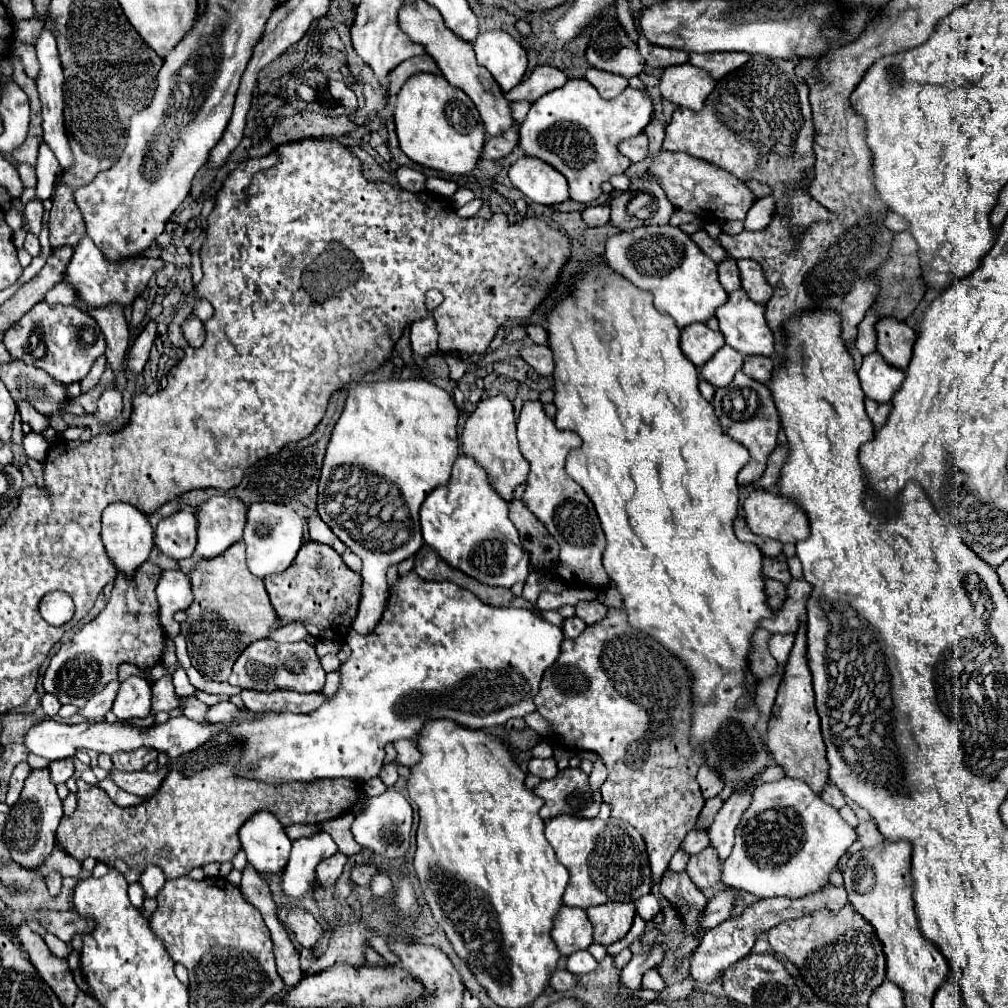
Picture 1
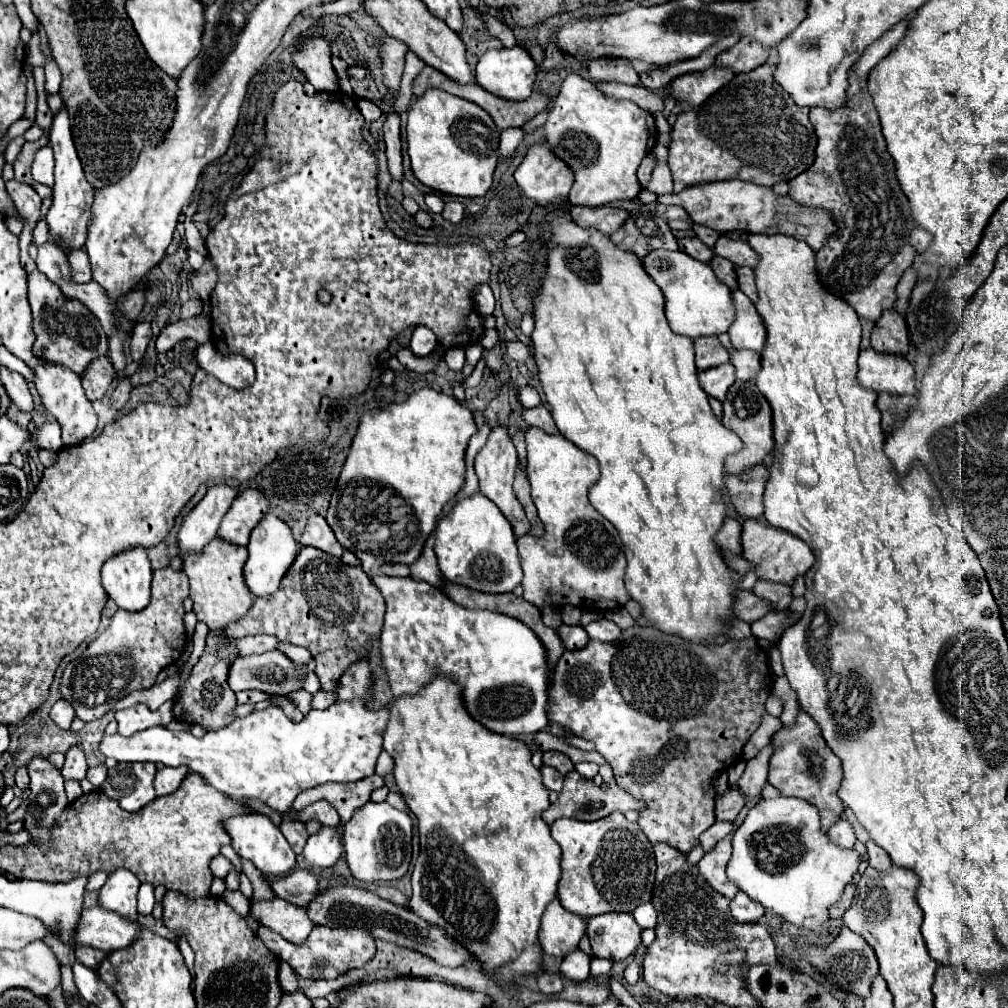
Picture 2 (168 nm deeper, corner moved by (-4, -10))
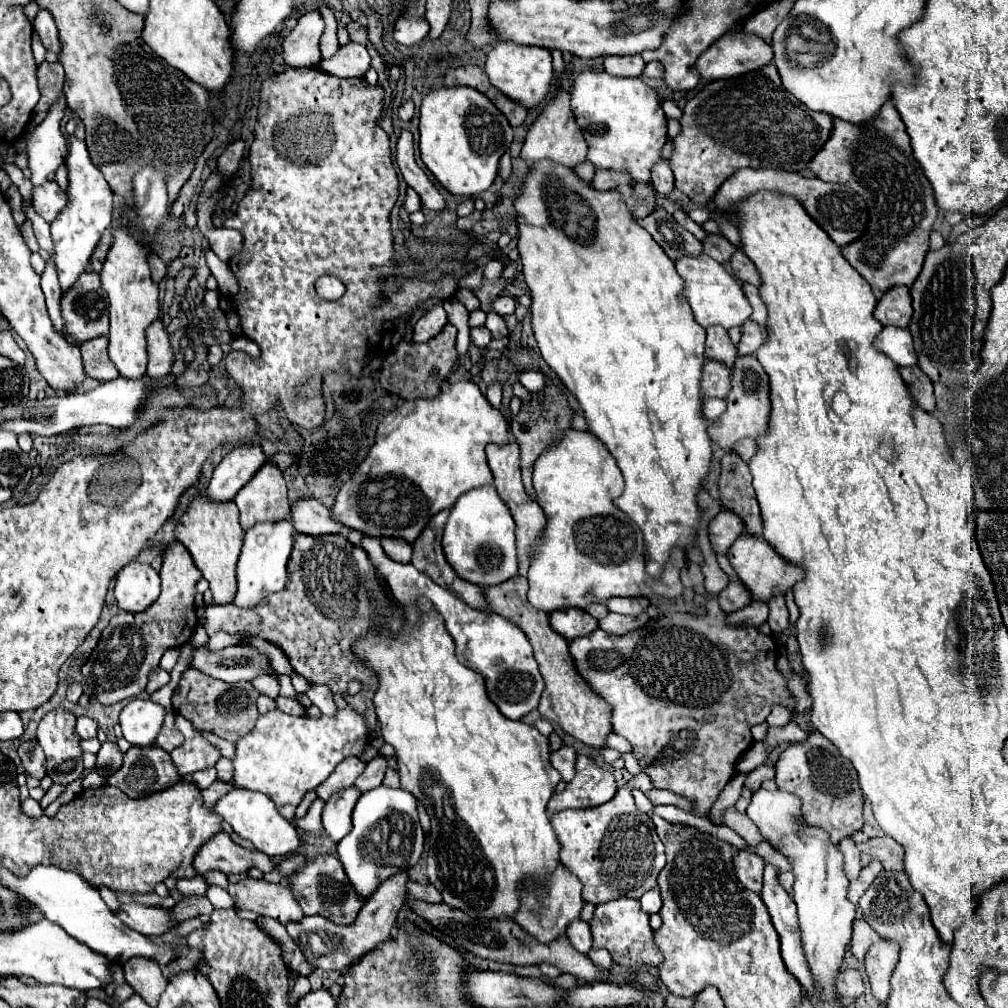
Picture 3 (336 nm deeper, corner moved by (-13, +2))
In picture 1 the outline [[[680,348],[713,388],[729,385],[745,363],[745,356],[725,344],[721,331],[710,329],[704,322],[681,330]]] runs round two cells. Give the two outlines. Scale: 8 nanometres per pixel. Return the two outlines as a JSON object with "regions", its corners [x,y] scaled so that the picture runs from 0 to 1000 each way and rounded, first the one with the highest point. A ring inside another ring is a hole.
{"regions":[[[[698,319],[687,320],[676,327],[675,345],[691,366],[696,365],[719,341],[715,328],[707,327]]],[[[718,341],[696,365],[693,365],[694,374],[707,385],[720,384],[725,380],[728,371],[736,366],[739,353],[735,352],[726,344]]]]}

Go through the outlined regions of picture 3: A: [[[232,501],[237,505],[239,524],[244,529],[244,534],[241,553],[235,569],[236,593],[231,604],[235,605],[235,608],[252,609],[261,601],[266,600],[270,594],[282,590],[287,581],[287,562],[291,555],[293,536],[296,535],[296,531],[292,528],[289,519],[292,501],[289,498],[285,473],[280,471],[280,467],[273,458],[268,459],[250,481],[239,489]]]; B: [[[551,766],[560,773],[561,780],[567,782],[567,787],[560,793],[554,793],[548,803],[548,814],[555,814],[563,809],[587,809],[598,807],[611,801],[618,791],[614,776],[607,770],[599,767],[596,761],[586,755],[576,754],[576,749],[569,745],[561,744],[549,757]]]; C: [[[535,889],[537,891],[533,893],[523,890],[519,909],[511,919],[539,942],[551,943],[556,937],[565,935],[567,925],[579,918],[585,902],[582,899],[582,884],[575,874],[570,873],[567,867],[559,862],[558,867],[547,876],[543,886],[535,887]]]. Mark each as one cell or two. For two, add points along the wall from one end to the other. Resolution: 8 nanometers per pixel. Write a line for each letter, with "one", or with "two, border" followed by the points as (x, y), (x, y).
A: two, border (288, 519), (285, 517), (279, 521), (261, 521), (244, 530)
B: two, border (577, 754), (574, 764), (575, 772), (567, 782)
C: one

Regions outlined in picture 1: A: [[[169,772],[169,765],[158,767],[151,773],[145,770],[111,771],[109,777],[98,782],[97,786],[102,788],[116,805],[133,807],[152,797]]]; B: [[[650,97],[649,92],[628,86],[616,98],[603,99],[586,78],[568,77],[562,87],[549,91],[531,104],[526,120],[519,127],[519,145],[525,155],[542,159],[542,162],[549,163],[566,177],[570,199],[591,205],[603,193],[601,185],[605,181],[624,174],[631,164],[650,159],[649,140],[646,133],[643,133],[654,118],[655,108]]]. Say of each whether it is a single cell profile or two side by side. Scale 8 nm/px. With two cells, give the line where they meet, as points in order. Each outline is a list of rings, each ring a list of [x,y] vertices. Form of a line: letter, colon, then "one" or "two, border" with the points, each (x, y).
A: two, border (109, 777), (123, 790), (138, 796), (142, 800)
B: two, border (642, 133), (623, 139), (617, 146), (631, 163)

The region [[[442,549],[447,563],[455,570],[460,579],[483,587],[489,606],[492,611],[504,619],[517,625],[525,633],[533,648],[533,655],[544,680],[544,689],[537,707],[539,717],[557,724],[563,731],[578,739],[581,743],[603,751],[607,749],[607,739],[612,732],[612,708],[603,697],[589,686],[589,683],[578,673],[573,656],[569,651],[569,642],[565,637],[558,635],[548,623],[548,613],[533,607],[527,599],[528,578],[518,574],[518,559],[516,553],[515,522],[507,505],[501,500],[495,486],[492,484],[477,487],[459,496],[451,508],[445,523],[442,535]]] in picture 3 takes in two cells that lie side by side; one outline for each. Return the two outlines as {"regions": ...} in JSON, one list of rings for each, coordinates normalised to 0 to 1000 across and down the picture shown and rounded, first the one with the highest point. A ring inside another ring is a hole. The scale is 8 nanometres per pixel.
{"regions":[[[[488,480],[454,493],[441,519],[438,540],[443,559],[460,576],[482,583],[514,570],[511,518]]],[[[515,569],[512,572],[479,583],[488,606],[513,620],[521,628],[529,643],[529,650],[540,675],[540,684],[533,701],[535,711],[553,718],[559,725],[573,733],[576,737],[598,745],[602,743],[602,733],[607,726],[607,702],[598,691],[584,681],[573,668],[568,651],[564,646],[564,637],[554,630],[544,618],[544,608],[529,602],[523,594],[524,573]]]]}

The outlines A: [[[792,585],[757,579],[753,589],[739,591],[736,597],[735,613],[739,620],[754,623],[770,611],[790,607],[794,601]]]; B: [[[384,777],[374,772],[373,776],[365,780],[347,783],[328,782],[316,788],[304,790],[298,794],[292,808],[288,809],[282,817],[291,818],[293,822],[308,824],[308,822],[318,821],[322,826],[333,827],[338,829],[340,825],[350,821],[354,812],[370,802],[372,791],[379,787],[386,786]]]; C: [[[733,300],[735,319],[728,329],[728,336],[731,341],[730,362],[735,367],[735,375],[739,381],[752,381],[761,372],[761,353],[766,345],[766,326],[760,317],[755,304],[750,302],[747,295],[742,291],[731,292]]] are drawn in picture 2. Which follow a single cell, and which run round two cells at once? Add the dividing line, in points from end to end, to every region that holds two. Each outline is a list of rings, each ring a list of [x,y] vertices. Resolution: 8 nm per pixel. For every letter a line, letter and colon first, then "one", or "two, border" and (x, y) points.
A: two, border (753, 589), (753, 592), (757, 596), (764, 597), (772, 605), (773, 609)
B: two, border (292, 808), (301, 809), (318, 799), (324, 799), (336, 809), (341, 824)
C: two, border (732, 349), (747, 349), (760, 354)

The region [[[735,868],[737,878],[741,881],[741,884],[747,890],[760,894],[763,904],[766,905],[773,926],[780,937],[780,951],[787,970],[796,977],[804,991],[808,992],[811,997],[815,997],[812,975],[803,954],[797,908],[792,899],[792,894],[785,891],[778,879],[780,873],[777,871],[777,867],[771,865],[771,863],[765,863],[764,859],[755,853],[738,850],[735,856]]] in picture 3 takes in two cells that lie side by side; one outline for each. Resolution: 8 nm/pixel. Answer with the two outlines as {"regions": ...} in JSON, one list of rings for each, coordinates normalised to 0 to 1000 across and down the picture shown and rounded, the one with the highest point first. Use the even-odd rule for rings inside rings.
{"regions":[[[[732,843],[729,849],[730,868],[741,883],[755,887],[759,855],[749,846]]],[[[759,856],[757,864],[757,876],[755,883],[755,892],[757,897],[760,898],[762,906],[765,909],[767,919],[770,922],[771,927],[774,930],[774,943],[776,951],[781,958],[781,962],[786,965],[791,973],[795,976],[795,980],[802,984],[805,989],[809,989],[809,982],[806,972],[805,964],[803,964],[800,950],[797,946],[797,938],[795,935],[795,925],[793,923],[793,913],[791,910],[791,901],[789,895],[786,892],[786,887],[781,886],[779,881],[773,874],[773,864],[769,858],[765,856]]]]}

